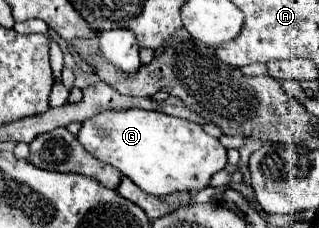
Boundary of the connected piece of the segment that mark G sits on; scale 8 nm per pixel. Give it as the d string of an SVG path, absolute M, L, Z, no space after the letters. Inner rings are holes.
M100 111L96 117L82 123L78 141L92 157L116 167L150 195L200 191L208 187L212 175L222 171L228 163L226 149L216 137L206 135L198 123L164 115L160 111Z

